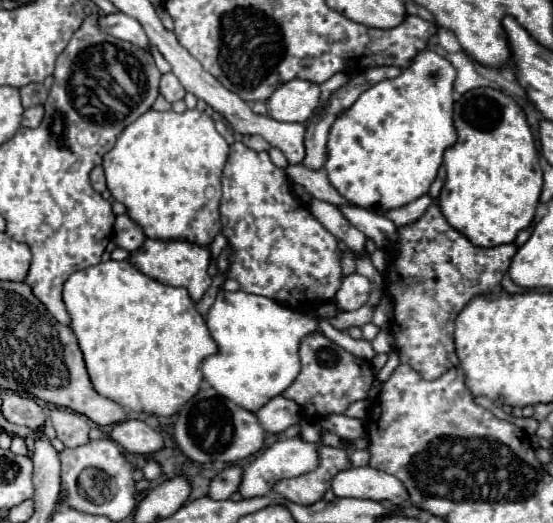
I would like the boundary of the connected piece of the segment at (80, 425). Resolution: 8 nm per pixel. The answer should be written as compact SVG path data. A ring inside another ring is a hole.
M55 407L49 413L49 421L53 429L57 431L57 437L67 445L67 447L79 447L89 441L89 421L85 415L69 411L65 407Z

